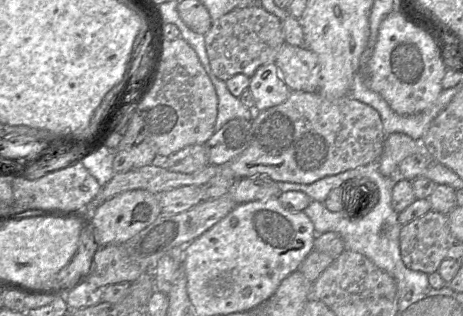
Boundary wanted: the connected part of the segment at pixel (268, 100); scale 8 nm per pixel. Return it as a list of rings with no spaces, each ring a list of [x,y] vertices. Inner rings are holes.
[[[275,63],[260,66],[250,78],[249,89],[254,97],[256,111],[263,111],[283,103],[291,93]],[[265,72],[269,75],[263,78]]]

